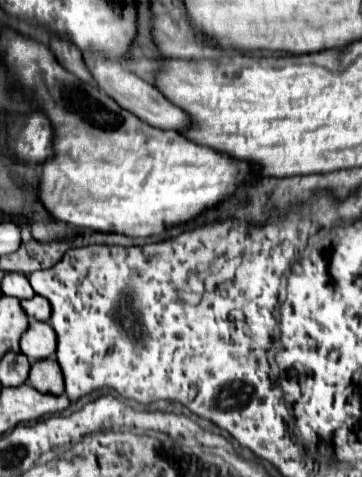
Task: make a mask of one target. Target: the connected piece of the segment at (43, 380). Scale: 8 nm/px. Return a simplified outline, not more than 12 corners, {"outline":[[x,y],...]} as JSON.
{"outline":[[56,359],[36,361],[28,383],[42,393],[64,393]]}

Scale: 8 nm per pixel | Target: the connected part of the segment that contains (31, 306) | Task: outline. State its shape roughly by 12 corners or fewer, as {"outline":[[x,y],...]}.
{"outline":[[34,295],[22,307],[30,319],[48,321],[50,303]]}

